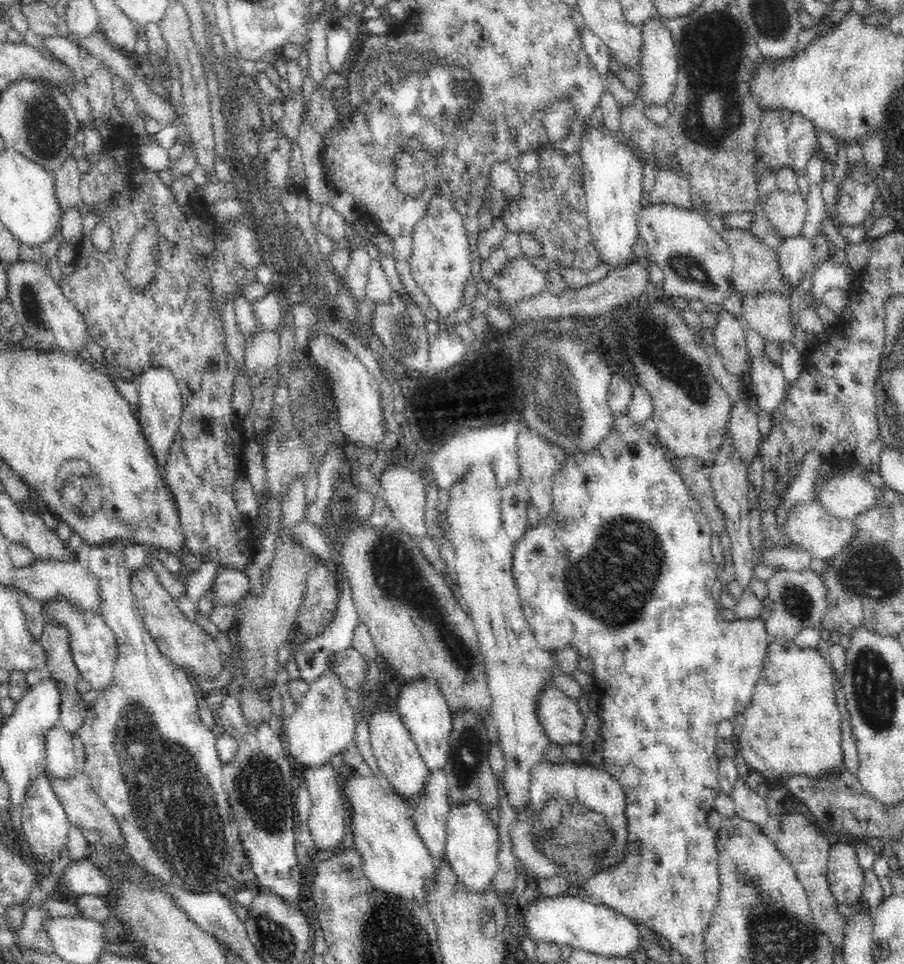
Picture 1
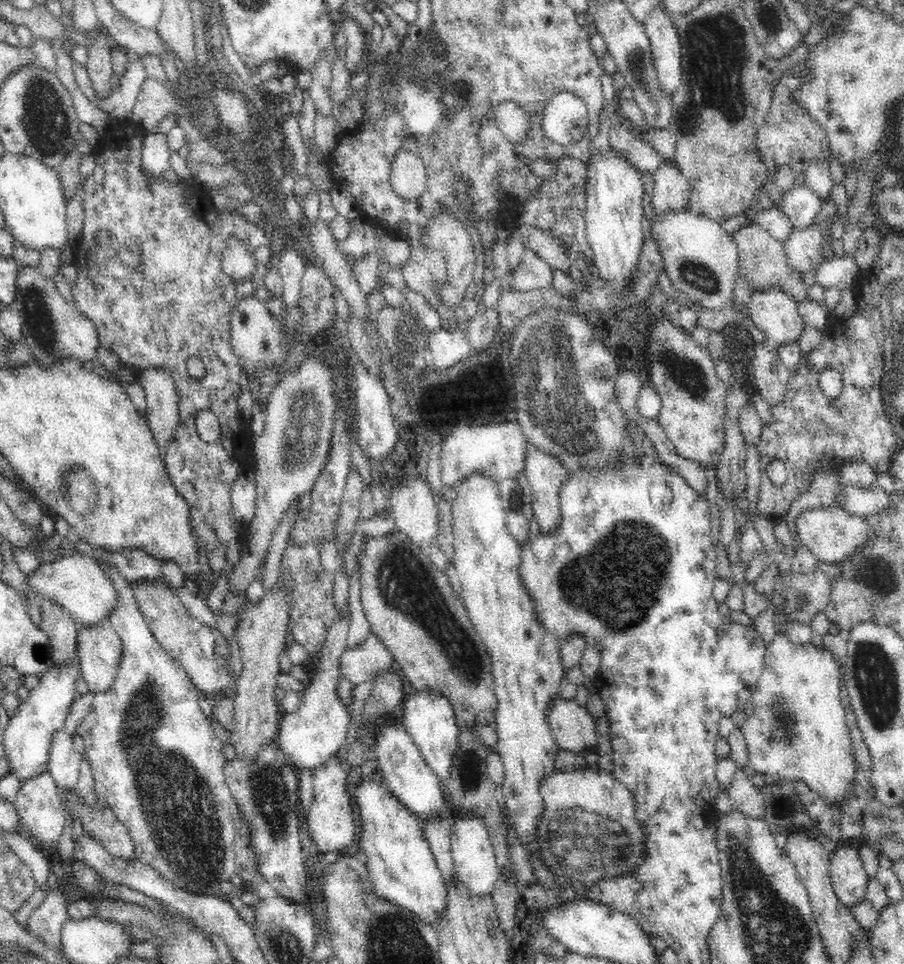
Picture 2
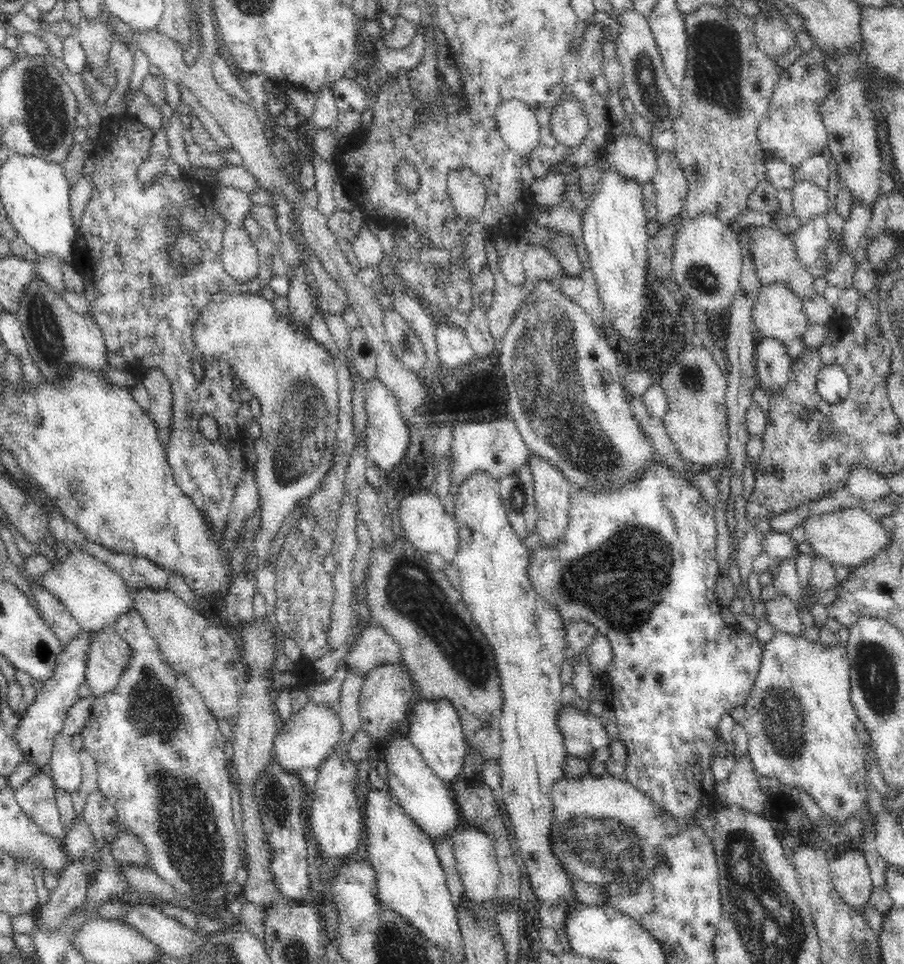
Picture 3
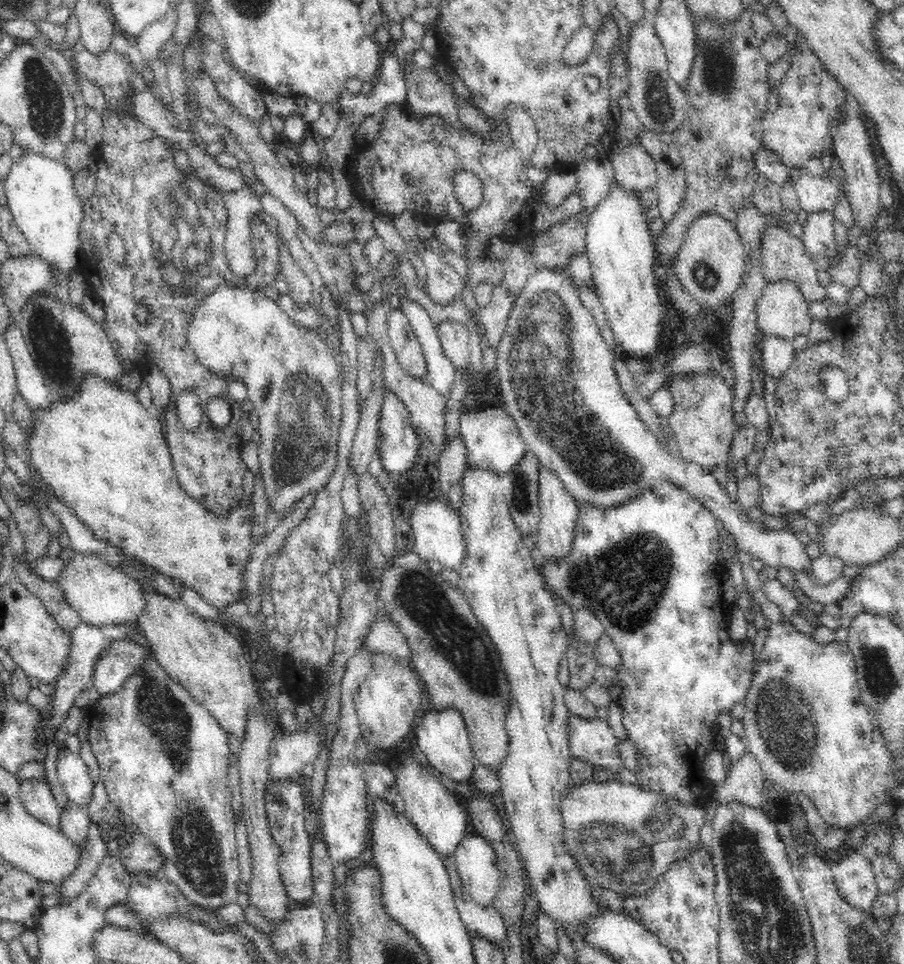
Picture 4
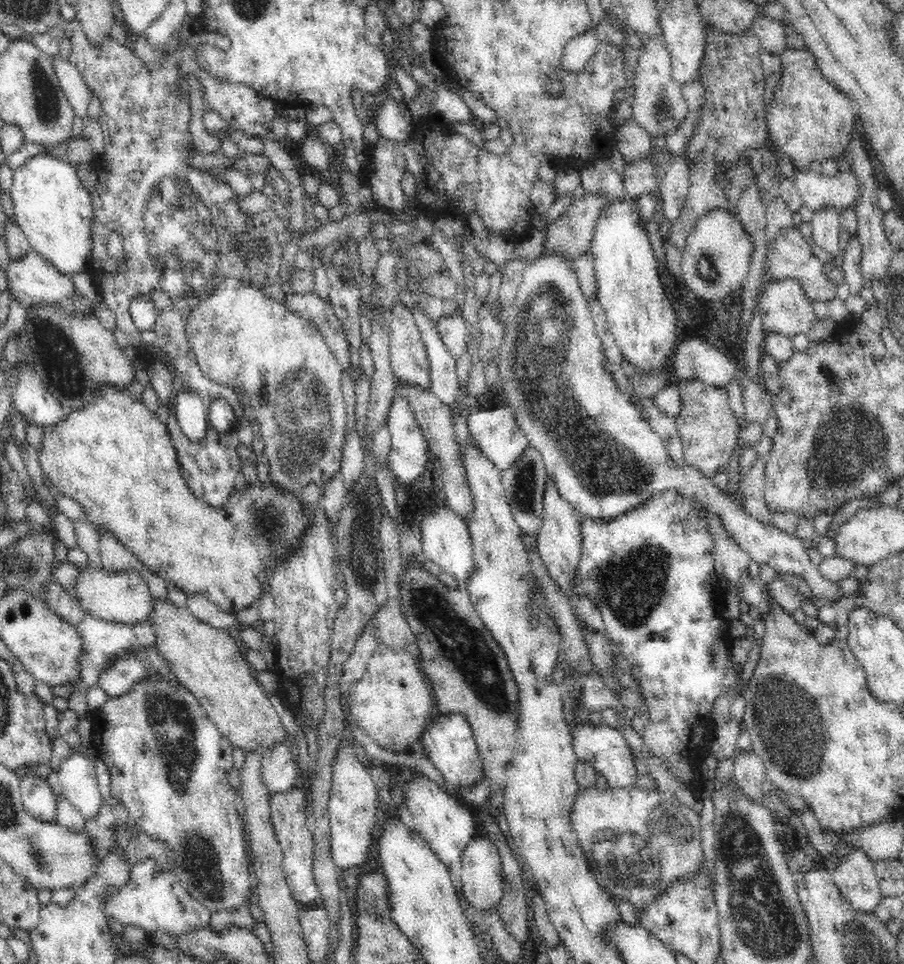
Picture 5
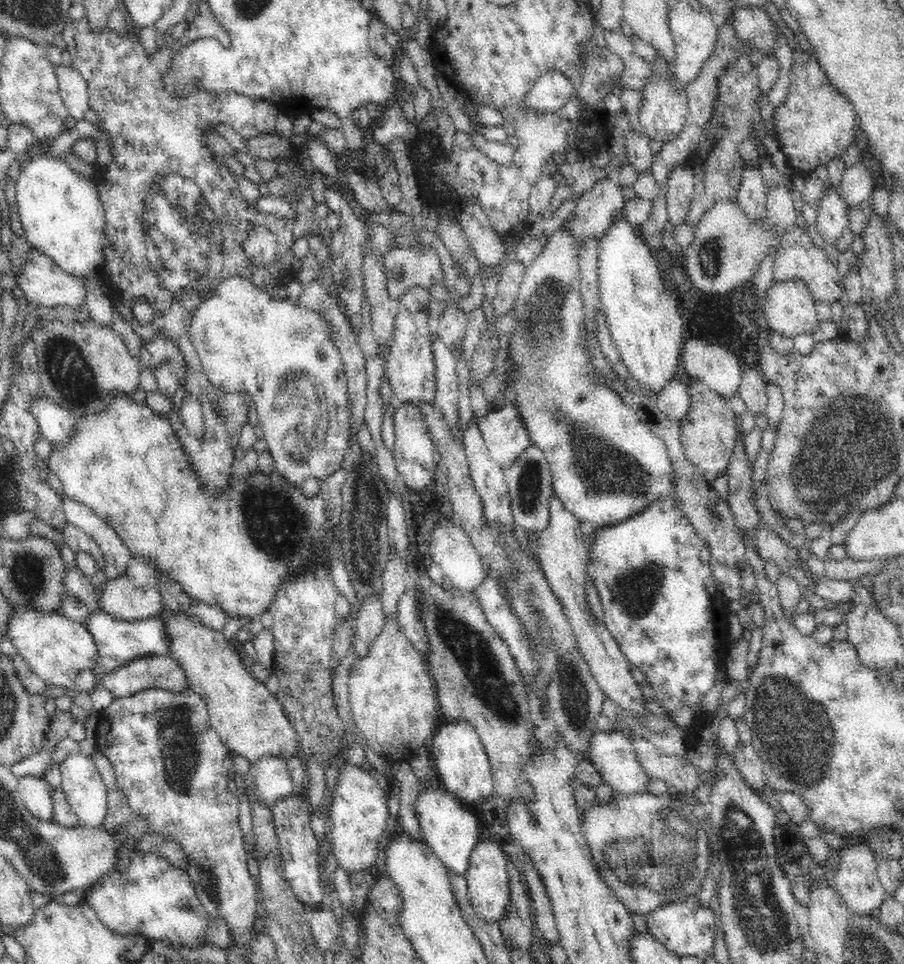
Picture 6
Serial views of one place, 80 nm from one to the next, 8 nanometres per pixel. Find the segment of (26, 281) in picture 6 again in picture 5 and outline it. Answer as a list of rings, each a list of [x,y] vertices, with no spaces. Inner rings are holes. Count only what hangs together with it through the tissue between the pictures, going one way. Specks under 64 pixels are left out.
[[[31,250],[21,260],[13,261],[6,272],[8,280],[8,292],[10,296],[22,306],[32,307],[38,304],[50,304],[59,306],[64,300],[76,300],[78,289],[70,275],[61,274],[50,260],[42,254]]]

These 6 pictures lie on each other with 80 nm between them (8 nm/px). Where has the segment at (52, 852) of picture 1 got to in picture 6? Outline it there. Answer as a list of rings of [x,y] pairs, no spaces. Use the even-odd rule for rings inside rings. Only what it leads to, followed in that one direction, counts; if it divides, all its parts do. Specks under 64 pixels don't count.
[[[26,776],[17,779],[17,789],[31,816],[40,821],[52,821],[52,788],[43,777]]]

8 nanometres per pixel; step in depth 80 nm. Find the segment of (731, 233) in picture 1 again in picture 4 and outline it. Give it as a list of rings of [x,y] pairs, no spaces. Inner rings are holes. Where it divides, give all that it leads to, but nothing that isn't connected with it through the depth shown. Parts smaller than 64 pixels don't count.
[[[768,226],[763,235],[763,260],[764,260],[764,276],[766,281],[773,283],[778,280],[790,280],[794,281],[801,287],[802,294],[809,301],[826,301],[828,300],[828,287],[824,286],[820,280],[818,280],[818,268],[816,268],[816,262],[811,258],[810,254],[807,254],[804,242],[798,236],[794,236],[792,232],[788,230],[782,230],[782,228]]]

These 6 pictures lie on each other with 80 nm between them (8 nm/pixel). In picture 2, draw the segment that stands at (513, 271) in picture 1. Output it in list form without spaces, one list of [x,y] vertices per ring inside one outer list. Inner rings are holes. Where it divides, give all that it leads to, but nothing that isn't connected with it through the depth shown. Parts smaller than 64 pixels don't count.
[[[526,248],[521,264],[514,269],[512,275],[507,275],[505,283],[518,290],[532,290],[533,288],[551,288],[556,269],[542,258],[532,248]]]

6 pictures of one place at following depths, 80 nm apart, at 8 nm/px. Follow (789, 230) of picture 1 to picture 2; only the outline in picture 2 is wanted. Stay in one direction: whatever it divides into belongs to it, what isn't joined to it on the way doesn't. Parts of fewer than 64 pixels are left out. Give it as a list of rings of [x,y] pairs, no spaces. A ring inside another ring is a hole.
[[[797,185],[793,190],[784,193],[776,207],[784,212],[792,224],[792,229],[807,228],[816,220],[822,210],[824,199],[808,185]]]

